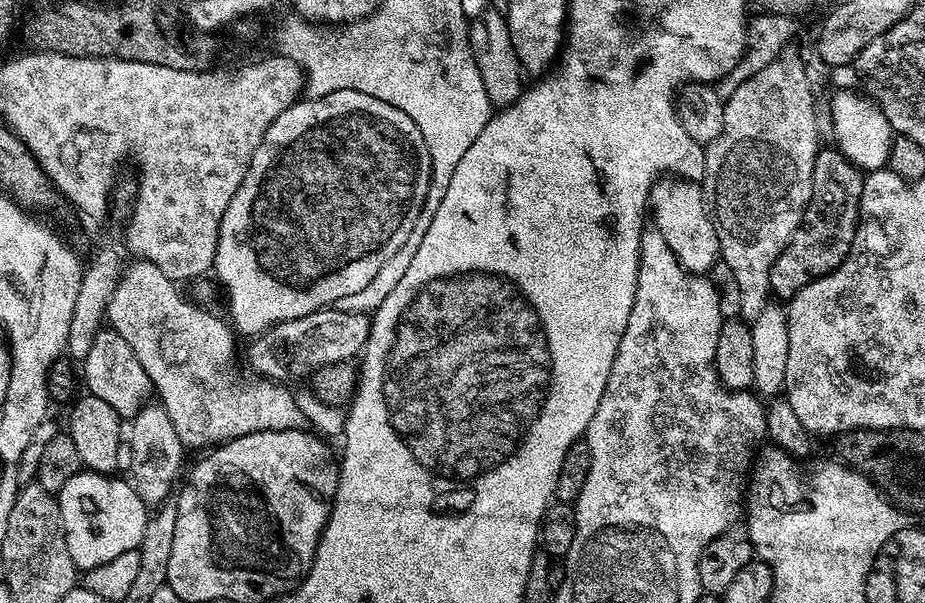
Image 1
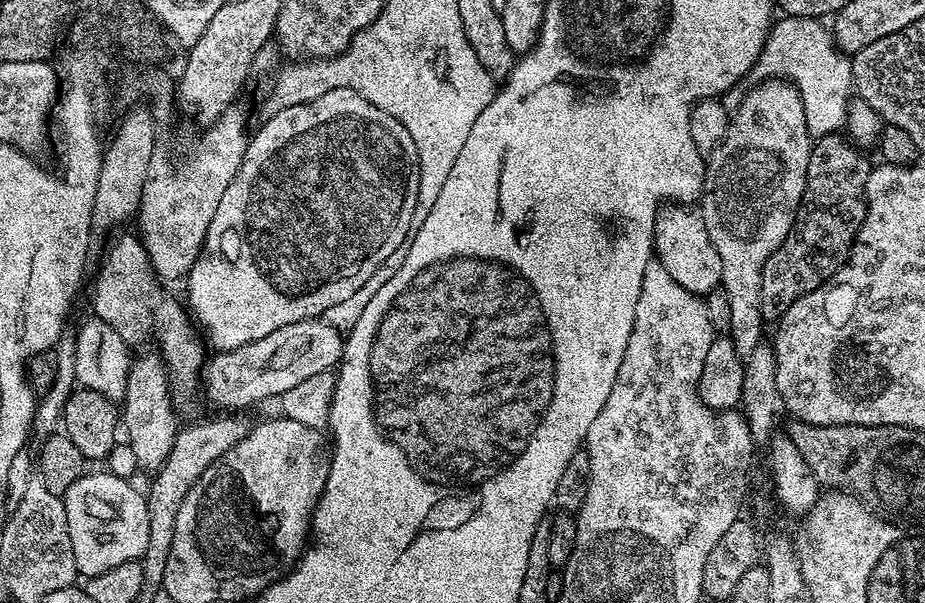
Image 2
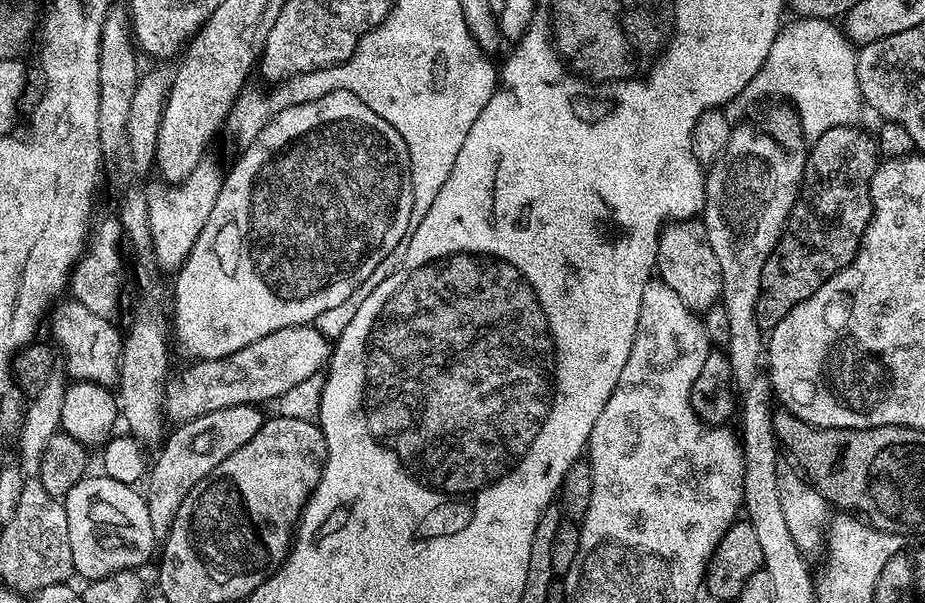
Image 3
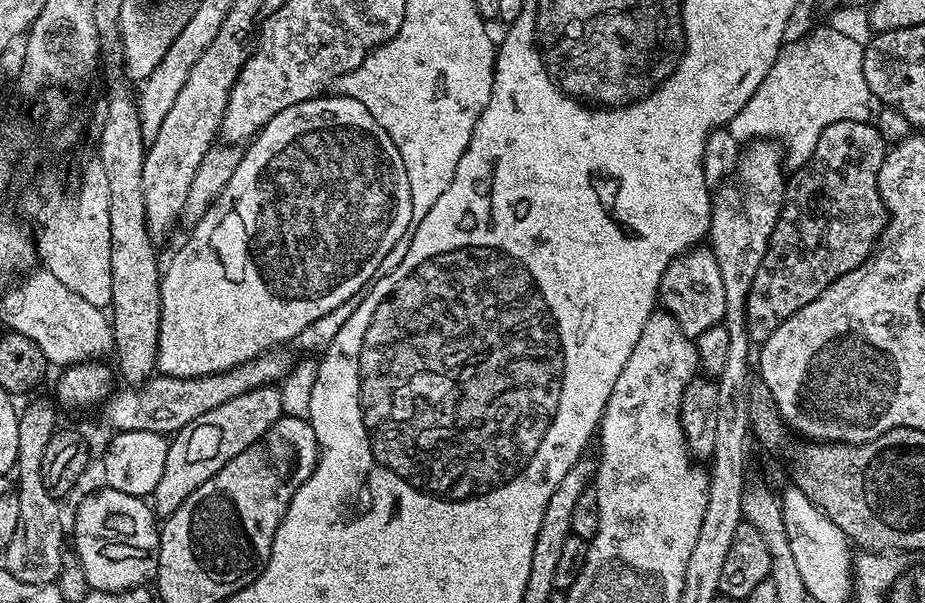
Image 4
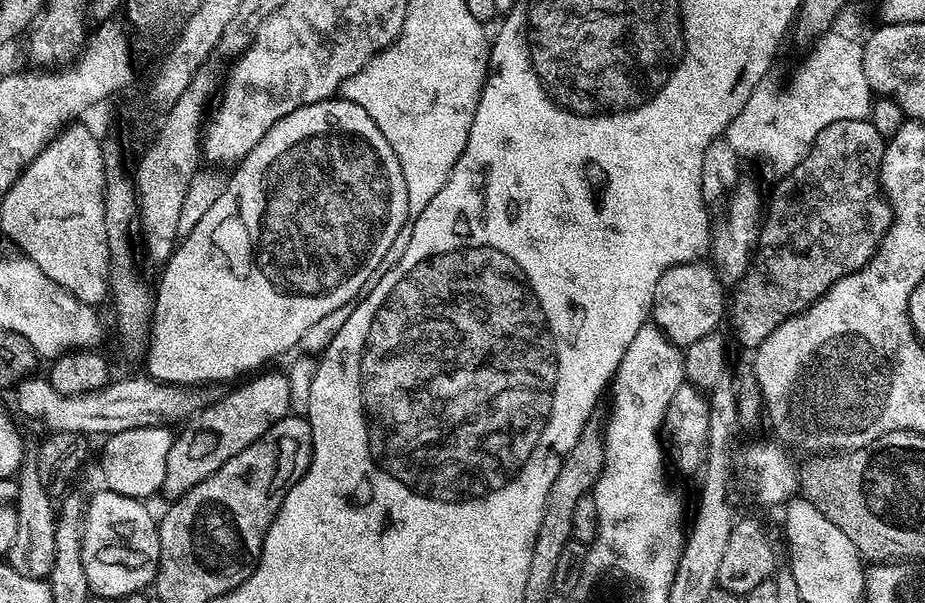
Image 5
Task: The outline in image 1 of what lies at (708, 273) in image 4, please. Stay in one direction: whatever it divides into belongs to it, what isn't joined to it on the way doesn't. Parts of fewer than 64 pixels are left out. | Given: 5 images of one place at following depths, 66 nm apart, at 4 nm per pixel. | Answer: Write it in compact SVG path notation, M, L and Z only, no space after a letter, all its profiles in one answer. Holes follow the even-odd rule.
M662 178L652 185L649 192L650 212L654 214L653 225L666 239L672 253L679 259L679 262L688 272L703 275L710 272L714 262L717 263L720 255L720 243L717 234L714 233L712 219L708 216L707 204L704 201L703 189L693 181L685 181L679 178Z

